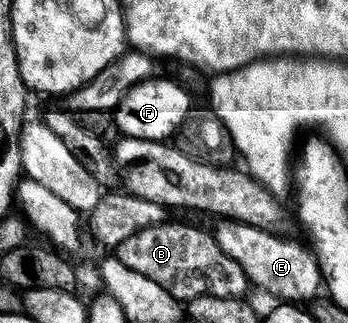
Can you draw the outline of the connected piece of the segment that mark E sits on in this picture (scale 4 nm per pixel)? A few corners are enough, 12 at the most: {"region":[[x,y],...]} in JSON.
{"region":[[222,220],[215,238],[250,286],[285,303],[323,289],[317,258],[281,235]]}

